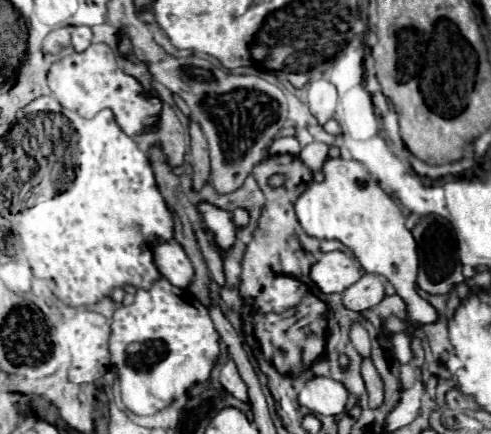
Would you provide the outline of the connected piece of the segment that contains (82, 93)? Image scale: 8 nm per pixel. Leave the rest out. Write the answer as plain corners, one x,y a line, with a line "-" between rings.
91,44
85,52
73,52
55,62
49,70
49,88
63,108
75,110
83,118
93,118
103,108
109,108
121,130
131,138
141,134
145,126
153,126
161,110
161,102
157,98
139,96
143,90
141,84
119,70
115,54
107,44

